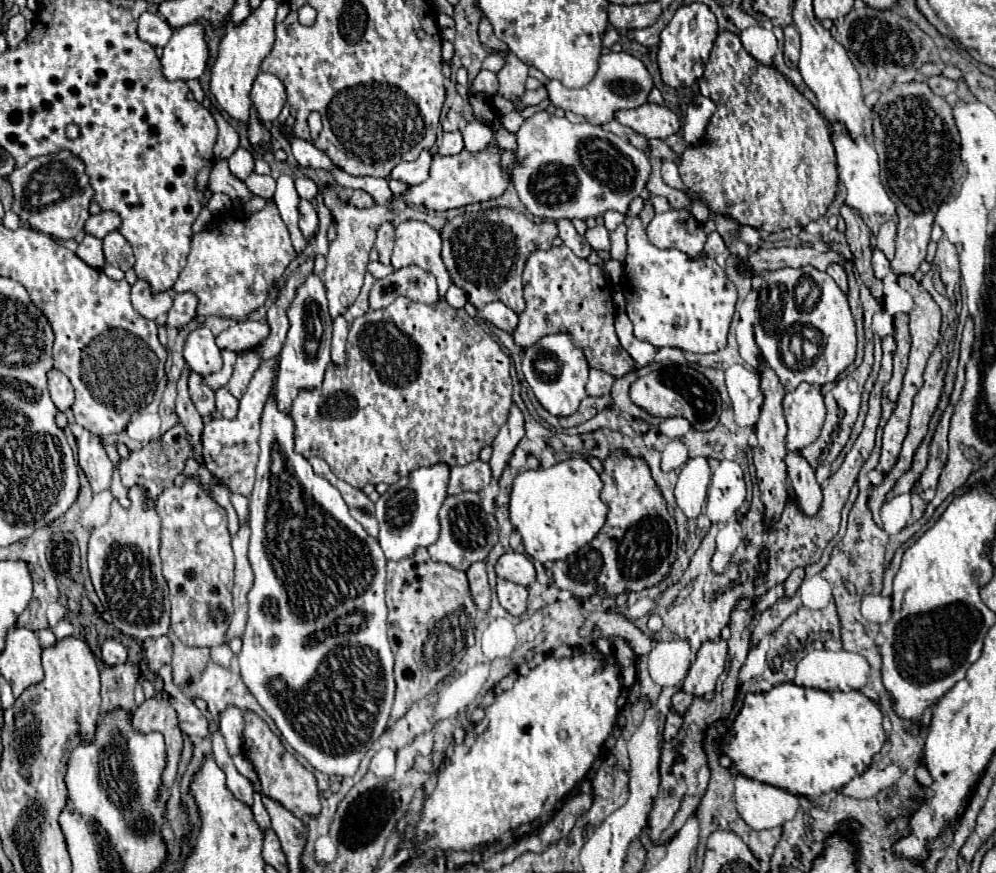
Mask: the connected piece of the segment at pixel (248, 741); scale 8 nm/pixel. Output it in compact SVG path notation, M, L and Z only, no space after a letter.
M244 711L244 721L246 721L244 753L256 767L256 773L262 783L262 793L280 801L296 817L318 815L320 813L320 797L318 797L314 775L310 771L306 771L302 767L302 763L292 753L288 753L284 749L282 741L268 729L268 725L256 713Z

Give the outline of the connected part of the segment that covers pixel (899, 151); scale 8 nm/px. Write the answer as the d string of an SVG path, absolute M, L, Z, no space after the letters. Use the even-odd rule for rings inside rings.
M894 83L882 89L872 109L874 145L880 159L880 179L898 209L898 239L892 269L896 275L914 275L926 259L930 231L936 211L948 197L940 197L942 189L952 185L960 169L960 135L952 117L952 107L944 97L930 93L926 83Z

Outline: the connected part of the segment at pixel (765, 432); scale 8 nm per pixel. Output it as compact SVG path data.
M764 361L764 371L758 377L760 377L760 391L764 395L764 403L760 409L758 423L754 425L758 445L752 451L754 451L754 465L756 465L756 477L758 477L762 501L766 505L766 519L770 521L770 519L778 519L782 515L784 503L788 499L786 463L784 463L784 457L786 457L786 443L784 443L786 441L786 421L782 415L782 399L784 399L786 389L782 387L776 373L766 365L766 361Z

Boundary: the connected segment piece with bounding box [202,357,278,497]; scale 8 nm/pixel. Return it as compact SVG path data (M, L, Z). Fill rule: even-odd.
M278 357L262 361L260 367L256 369L244 397L240 399L240 411L234 421L226 421L222 417L216 417L212 421L206 421L204 431L202 431L202 455L204 455L204 465L208 471L222 483L226 485L232 493L240 495L250 495L250 489L254 487L254 471L258 463L258 435L260 435L260 415L274 391L276 383L276 369L278 369Z

